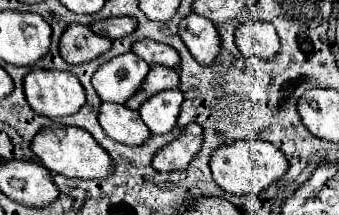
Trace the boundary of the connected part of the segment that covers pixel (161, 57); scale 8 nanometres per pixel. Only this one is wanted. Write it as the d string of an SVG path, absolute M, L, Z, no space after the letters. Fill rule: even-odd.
M153 40L135 42L133 52L151 66L155 66L155 64L165 66L165 68L177 68L179 66L177 50L169 48L167 44L161 44L161 42L153 42Z

